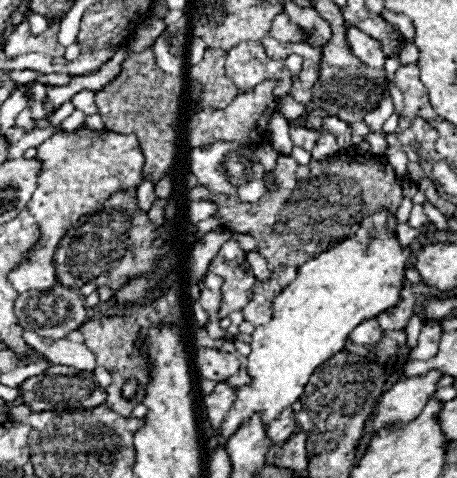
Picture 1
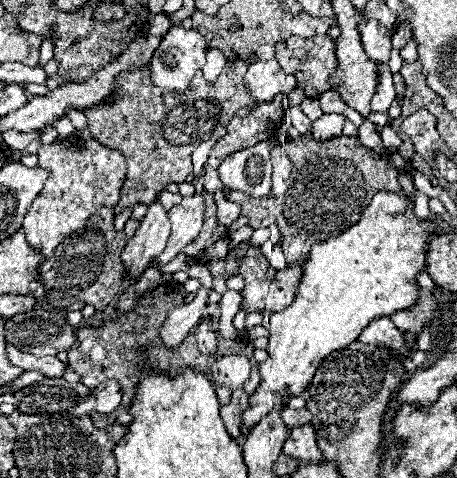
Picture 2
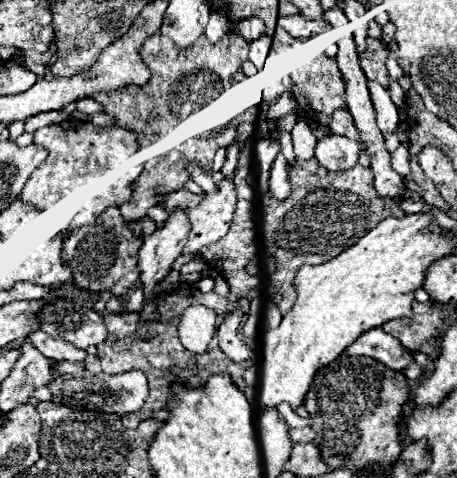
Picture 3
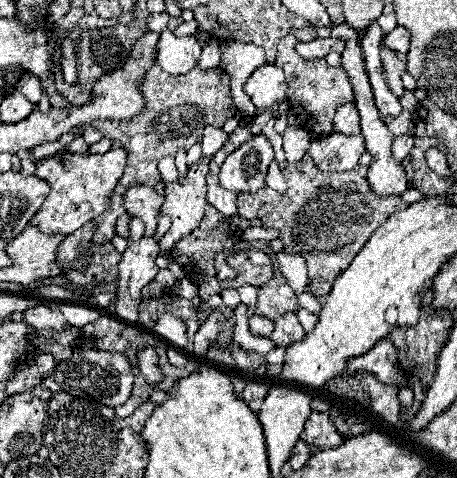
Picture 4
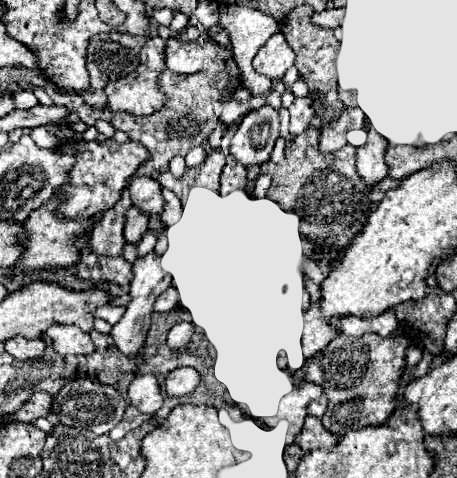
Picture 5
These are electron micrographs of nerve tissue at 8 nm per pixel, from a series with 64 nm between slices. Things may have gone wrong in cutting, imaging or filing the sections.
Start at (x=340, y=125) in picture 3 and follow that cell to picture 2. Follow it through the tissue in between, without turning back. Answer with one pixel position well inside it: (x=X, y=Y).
(x=331, y=103)

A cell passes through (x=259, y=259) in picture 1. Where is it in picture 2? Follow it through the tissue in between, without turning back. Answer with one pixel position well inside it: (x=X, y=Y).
(x=278, y=258)

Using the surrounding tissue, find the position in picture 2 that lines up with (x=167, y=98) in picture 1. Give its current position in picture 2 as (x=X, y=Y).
(x=152, y=115)

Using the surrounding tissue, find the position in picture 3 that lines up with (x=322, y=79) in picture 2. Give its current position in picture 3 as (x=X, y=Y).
(x=325, y=97)

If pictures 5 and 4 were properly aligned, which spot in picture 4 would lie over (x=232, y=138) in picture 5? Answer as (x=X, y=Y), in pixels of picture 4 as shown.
(x=227, y=161)

